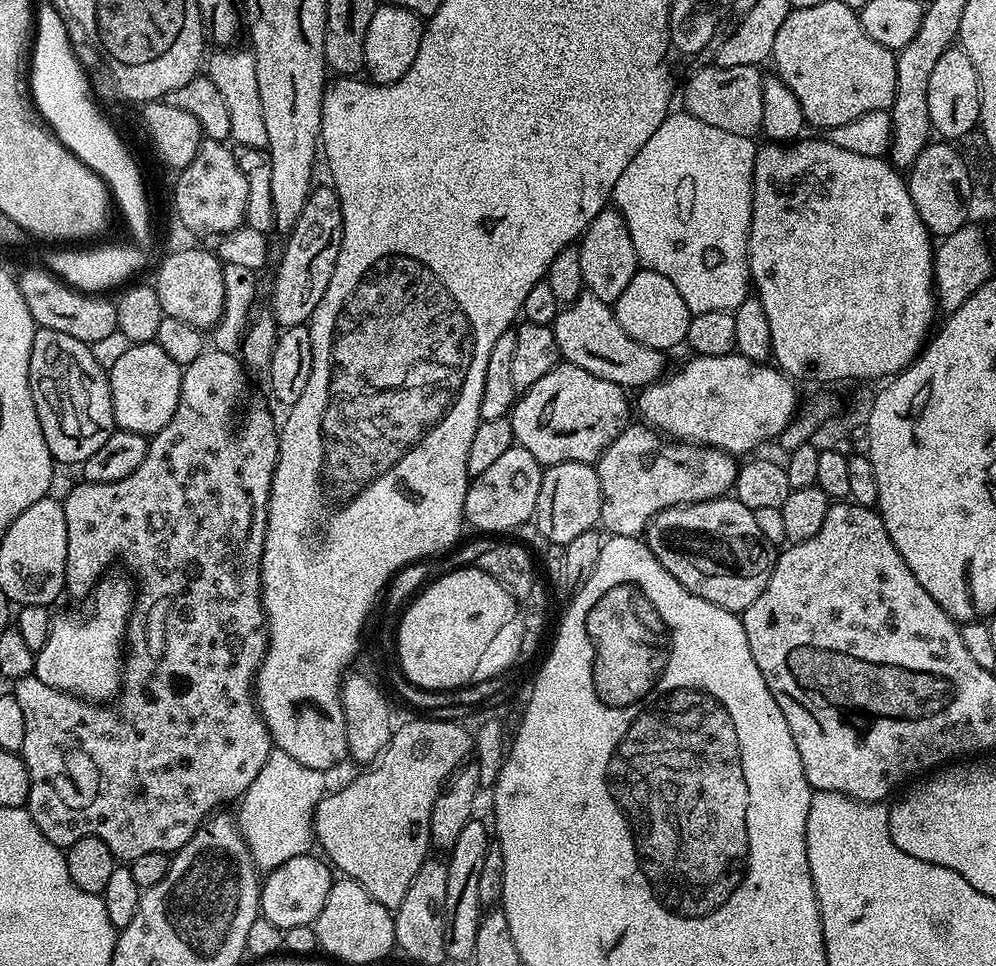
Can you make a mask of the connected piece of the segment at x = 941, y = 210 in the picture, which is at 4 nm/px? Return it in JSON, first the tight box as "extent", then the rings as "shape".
{"extent":[906,142,972,237],"shape":[[[930,142],[916,163],[907,169],[906,179],[910,198],[914,198],[914,210],[918,210],[918,218],[922,218],[933,237],[949,236],[969,223],[968,199],[972,196],[972,176],[956,146],[948,142]]]}

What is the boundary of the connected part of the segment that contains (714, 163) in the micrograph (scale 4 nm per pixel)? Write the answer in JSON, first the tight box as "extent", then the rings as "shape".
{"extent":[611,110,757,314],"shape":[[[685,110],[676,111],[669,111],[662,126],[658,126],[658,130],[654,130],[654,134],[650,134],[646,146],[642,146],[642,150],[638,150],[638,154],[634,154],[634,158],[630,158],[630,166],[626,166],[626,170],[622,170],[622,178],[618,178],[618,182],[614,186],[611,203],[626,222],[630,242],[634,242],[634,254],[640,268],[649,268],[662,274],[662,278],[670,278],[670,282],[674,282],[674,286],[678,289],[678,294],[682,294],[682,302],[686,302],[686,306],[694,314],[710,310],[735,313],[736,308],[742,306],[742,302],[750,295],[748,231],[752,221],[752,171],[754,170],[757,145],[749,137],[732,134],[715,126],[708,126],[706,122],[702,122],[701,119],[692,116]]]}

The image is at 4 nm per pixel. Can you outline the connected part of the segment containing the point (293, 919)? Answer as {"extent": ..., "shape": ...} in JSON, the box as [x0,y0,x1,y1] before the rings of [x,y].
{"extent":[260,855,333,929],"shape":[[[319,855],[290,858],[290,862],[282,862],[282,866],[271,869],[263,877],[260,885],[260,915],[282,929],[315,925],[318,914],[322,914],[322,906],[326,906],[333,879],[333,869]]]}

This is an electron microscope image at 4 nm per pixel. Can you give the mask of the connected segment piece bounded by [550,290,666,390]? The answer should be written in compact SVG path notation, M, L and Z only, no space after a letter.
M590 291L581 292L573 304L561 307L550 327L561 357L569 364L582 366L582 370L594 374L594 378L606 378L606 382L614 382L625 390L639 390L655 384L665 375L665 353L661 349L647 348L634 342L634 338L622 330L610 305Z

